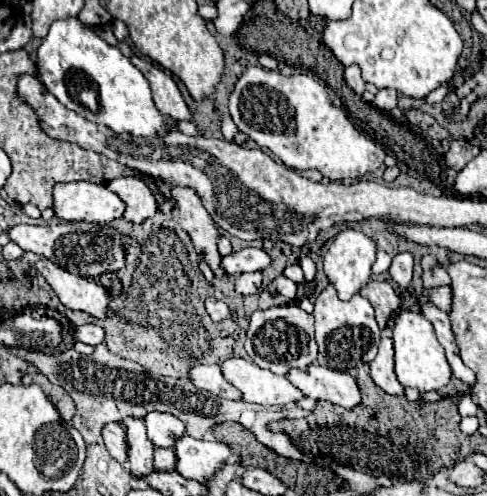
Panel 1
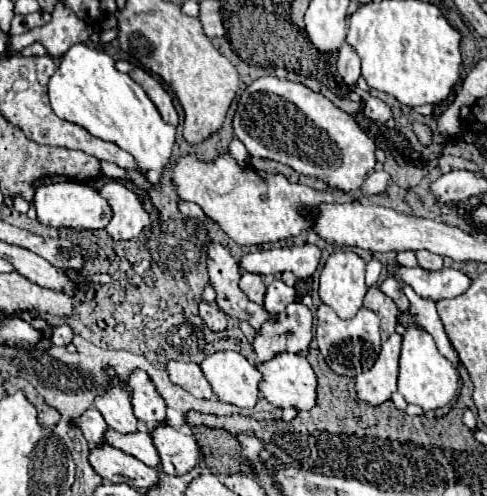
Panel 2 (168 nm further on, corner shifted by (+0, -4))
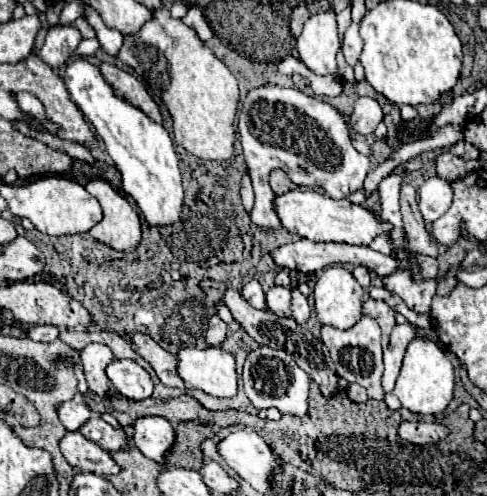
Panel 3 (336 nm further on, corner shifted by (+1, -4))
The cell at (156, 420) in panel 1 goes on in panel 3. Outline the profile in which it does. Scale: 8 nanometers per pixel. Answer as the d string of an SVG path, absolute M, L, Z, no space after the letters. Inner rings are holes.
M114 360L106 368L106 374L114 390L128 400L146 400L152 396L154 382L150 374L134 360Z

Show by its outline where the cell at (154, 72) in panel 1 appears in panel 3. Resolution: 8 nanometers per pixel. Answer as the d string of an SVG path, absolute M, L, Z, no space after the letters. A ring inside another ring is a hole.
M100 64L100 72L106 78L106 82L114 86L118 96L130 100L134 106L144 110L154 122L160 124L164 120L160 106L154 102L154 98L148 94L144 84L136 76L132 76L130 72L126 72L114 64Z

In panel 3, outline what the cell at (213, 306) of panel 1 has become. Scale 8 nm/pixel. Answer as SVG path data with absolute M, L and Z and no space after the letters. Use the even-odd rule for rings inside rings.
M212 316L208 320L208 330L206 330L206 344L208 346L220 346L226 338L226 322L220 320L220 316Z

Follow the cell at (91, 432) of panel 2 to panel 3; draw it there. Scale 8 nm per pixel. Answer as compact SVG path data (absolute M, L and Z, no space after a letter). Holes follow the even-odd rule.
M80 394L74 396L70 402L60 404L60 422L70 432L80 430L80 424L84 424L84 420L90 420L90 416L92 416L92 412L90 412L88 404L84 404Z

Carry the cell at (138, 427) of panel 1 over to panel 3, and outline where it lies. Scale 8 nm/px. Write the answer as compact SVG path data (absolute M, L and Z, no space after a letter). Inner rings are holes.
M88 344L80 354L82 354L84 376L86 376L88 388L92 392L100 392L100 396L108 396L112 388L110 388L110 380L104 368L108 368L108 364L114 360L110 348L104 344Z

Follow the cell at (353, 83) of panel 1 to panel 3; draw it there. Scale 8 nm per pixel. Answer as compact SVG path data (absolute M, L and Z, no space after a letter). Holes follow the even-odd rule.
M352 22L348 26L348 30L344 32L344 40L342 40L342 54L346 58L346 62L350 66L354 66L360 58L360 52L362 52L362 38L358 34L358 24Z

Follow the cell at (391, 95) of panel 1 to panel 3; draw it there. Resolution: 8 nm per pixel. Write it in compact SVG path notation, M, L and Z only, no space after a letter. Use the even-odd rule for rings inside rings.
M358 98L354 104L354 114L350 116L350 126L360 134L372 134L374 128L384 120L384 112L374 98Z

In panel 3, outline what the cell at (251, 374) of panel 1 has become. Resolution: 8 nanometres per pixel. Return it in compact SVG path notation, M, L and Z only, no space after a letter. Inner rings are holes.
M210 346L204 350L198 348L182 348L178 352L178 374L186 382L186 388L198 388L216 398L232 398L238 392L238 374L236 374L236 358L234 354Z

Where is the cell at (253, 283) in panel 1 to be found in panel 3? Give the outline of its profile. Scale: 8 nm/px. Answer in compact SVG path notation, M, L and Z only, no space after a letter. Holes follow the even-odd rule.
M250 280L250 282L246 282L244 288L242 288L242 296L244 296L254 308L260 308L260 310L266 308L264 290L262 290L262 286L260 286L258 280Z

